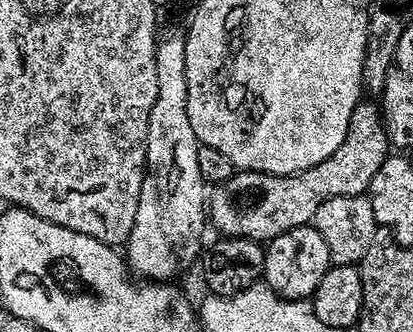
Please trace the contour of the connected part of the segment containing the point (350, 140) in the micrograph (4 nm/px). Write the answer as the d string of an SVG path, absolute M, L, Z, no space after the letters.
M363 100L352 111L344 143L340 143L340 147L336 147L336 151L324 159L324 163L316 163L316 167L308 167L287 177L278 177L278 183L274 185L274 197L266 197L264 211L244 211L240 215L226 215L224 219L218 211L218 222L216 217L208 217L209 224L222 237L247 237L259 243L269 243L273 237L284 235L284 231L311 224L316 209L328 199L365 194L372 183L372 175L380 171L380 163L384 163L391 149L381 108L375 102L373 105Z

